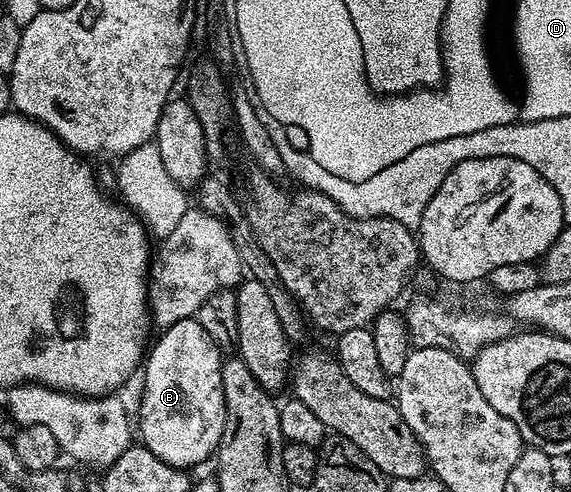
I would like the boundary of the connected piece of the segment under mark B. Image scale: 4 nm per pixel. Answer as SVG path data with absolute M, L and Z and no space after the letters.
M187 317L183 321L173 323L168 329L162 330L158 334L159 342L155 346L150 346L149 352L145 357L145 368L143 373L143 402L139 405L139 425L137 421L137 433L141 436L141 444L149 451L153 451L153 455L157 455L157 459L161 459L167 465L171 465L175 469L182 469L184 471L194 470L194 465L199 465L207 456L214 454L219 447L219 440L223 434L223 428L225 427L225 395L223 394L223 388L221 387L221 367L224 363L224 358L221 354L219 345L210 337L208 331L205 331L204 327L201 327L201 323L196 320L195 317Z

